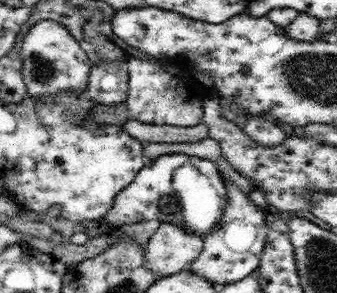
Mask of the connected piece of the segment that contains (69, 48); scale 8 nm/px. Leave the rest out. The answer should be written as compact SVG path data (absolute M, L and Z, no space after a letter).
M51 20L40 21L26 33L21 45L22 75L30 96L44 96L44 100L49 100L65 90L76 95L88 92L91 60L64 26Z

